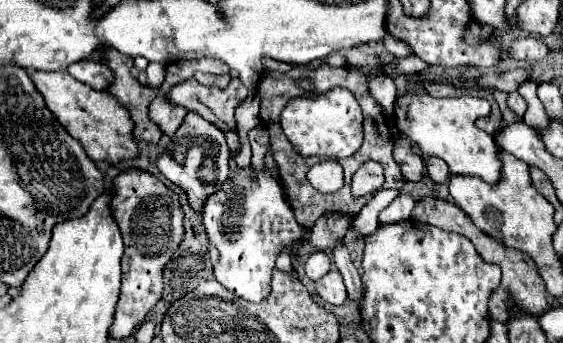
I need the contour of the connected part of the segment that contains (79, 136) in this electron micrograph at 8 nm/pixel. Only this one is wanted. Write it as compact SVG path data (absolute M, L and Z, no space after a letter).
M30 72L30 78L32 78L36 90L44 96L48 110L56 116L56 120L60 120L60 124L66 128L66 132L82 144L82 148L94 162L106 160L110 164L116 164L120 160L130 160L136 156L138 150L136 150L136 142L132 136L132 118L130 118L128 110L124 106L120 106L116 102L116 98L112 98L110 92L94 90L88 84L82 84L76 78L72 78L68 72Z

